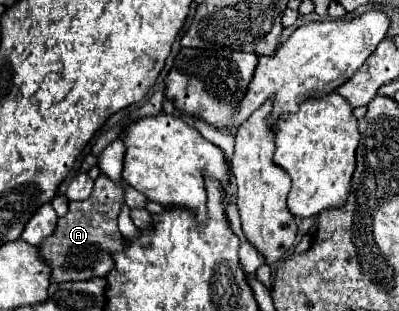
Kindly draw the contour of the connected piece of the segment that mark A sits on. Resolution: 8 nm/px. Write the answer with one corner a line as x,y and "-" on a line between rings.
101,172
95,180
93,196
87,202
69,202
69,212
59,218
55,234
39,244
43,258
49,260
49,266
53,268
53,282
91,280
97,276
107,276
113,270
113,254
127,248
127,240
117,228
117,218
125,204
127,188
129,184
125,184
125,180
113,182

